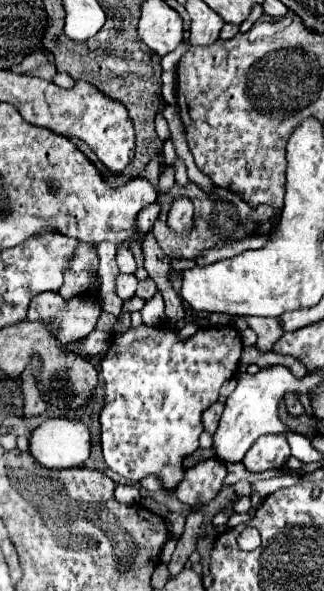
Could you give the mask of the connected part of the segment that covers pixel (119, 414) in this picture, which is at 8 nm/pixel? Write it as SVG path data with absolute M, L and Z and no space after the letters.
M141 324L139 328L113 334L111 346L99 362L101 376L105 380L105 402L99 412L99 422L101 448L107 466L131 482L139 482L143 476L155 474L161 478L163 486L173 492L183 480L183 458L199 448L199 436L203 432L201 414L219 398L221 384L237 374L241 352L243 344L235 326L199 328L197 334L187 340L183 340L177 330L167 324Z

